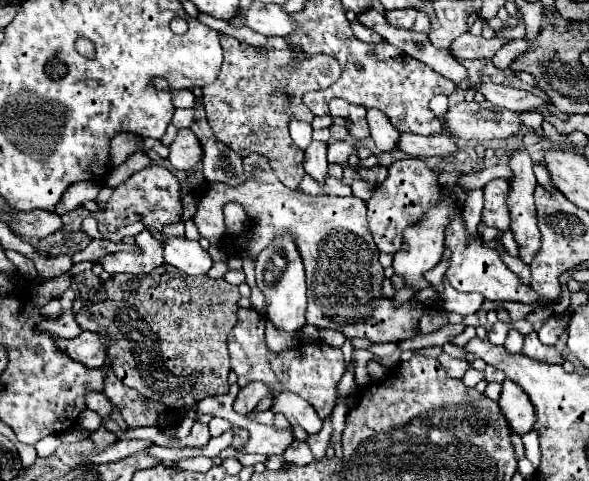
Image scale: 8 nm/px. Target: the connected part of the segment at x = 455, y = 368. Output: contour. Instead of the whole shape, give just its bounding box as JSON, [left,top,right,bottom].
[437,352,469,378]

